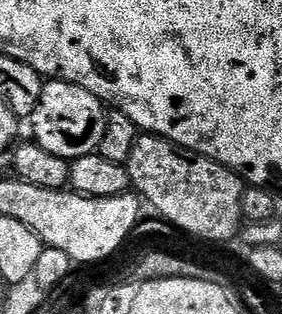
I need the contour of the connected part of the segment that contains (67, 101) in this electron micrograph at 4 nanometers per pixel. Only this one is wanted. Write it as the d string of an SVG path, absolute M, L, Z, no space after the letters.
M49 79L42 84L39 107L35 107L31 118L32 140L43 147L43 151L51 151L51 155L59 155L64 161L72 163L97 151L99 139L103 139L106 120L106 106L91 95L91 91L66 81Z

